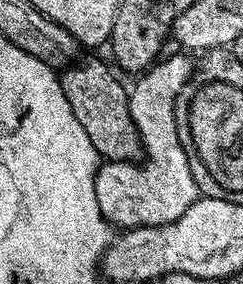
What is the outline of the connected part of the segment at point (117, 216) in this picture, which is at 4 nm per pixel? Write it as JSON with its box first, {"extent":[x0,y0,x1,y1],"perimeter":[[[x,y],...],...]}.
{"extent":[96,54,200,229],"perimeter":[[[167,54],[159,58],[135,78],[138,80],[134,87],[132,83],[128,91],[132,121],[142,141],[141,154],[144,158],[141,162],[106,161],[96,173],[96,197],[102,216],[106,218],[107,224],[114,226],[115,223],[118,229],[171,223],[180,217],[180,213],[184,213],[184,209],[188,209],[188,205],[200,198],[190,162],[184,153],[184,145],[180,145],[174,108],[178,94],[194,72],[195,64],[190,63],[189,54],[178,54],[182,55]]]}

